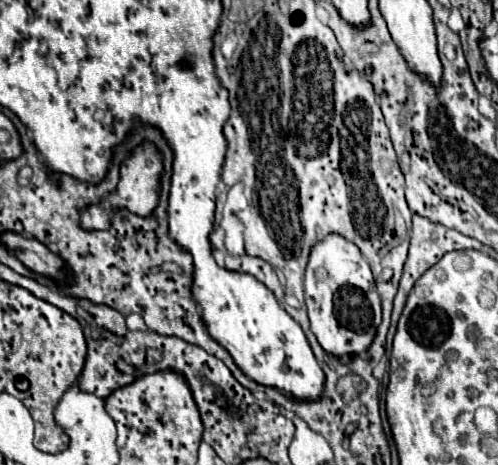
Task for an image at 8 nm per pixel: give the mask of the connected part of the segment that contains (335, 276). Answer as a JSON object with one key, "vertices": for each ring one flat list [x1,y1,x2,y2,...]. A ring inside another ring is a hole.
{"vertices":[[329,233,319,239,311,251,305,267,305,305,319,345,337,357,365,351,381,323,381,299,369,263,359,247,339,233]]}

